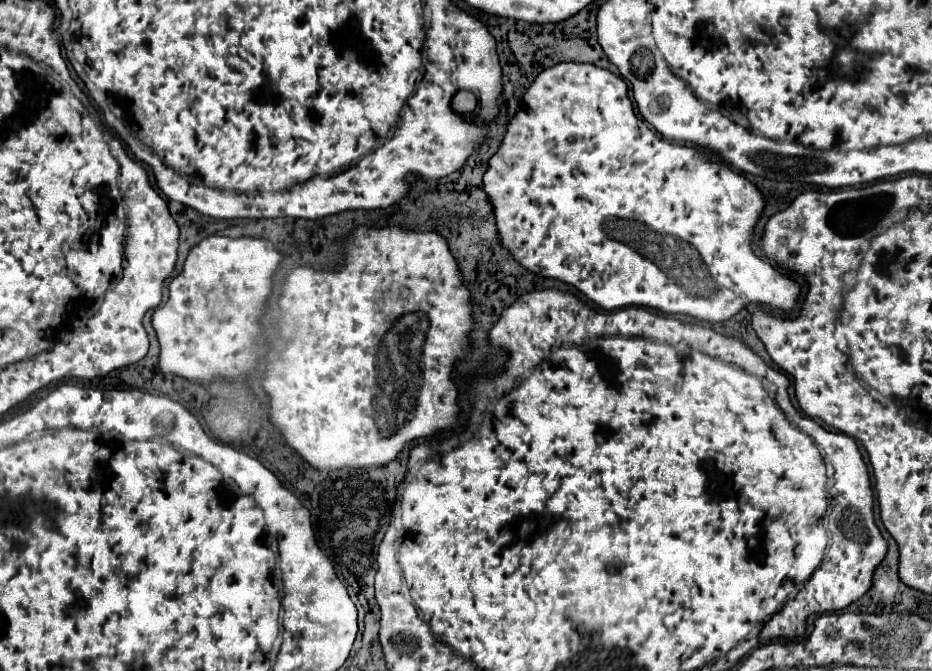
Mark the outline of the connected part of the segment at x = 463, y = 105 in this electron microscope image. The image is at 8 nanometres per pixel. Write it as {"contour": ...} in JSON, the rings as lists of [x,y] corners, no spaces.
{"contour":[[[460,90],[460,92],[456,92],[456,96],[452,98],[452,108],[454,108],[458,114],[474,112],[474,108],[476,108],[474,94],[468,92],[468,90]]]}

